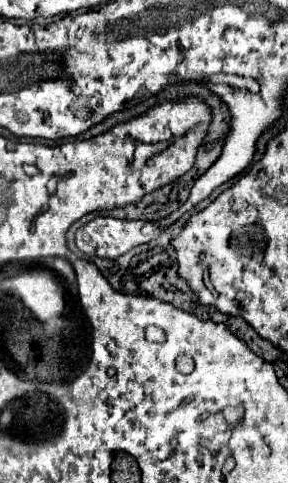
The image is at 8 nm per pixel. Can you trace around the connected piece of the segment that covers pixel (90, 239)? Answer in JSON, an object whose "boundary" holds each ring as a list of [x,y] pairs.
{"boundary":[[[97,217],[77,231],[75,241],[85,255],[117,259],[133,247],[147,243],[147,235],[141,233],[141,227],[143,221]]]}

